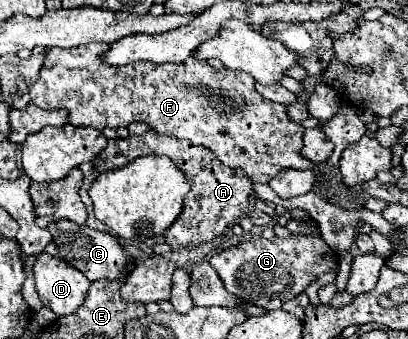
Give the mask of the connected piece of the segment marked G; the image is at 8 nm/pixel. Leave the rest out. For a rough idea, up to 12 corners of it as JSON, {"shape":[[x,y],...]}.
{"shape":[[319,233],[209,257],[229,293],[281,309],[337,269]]}

